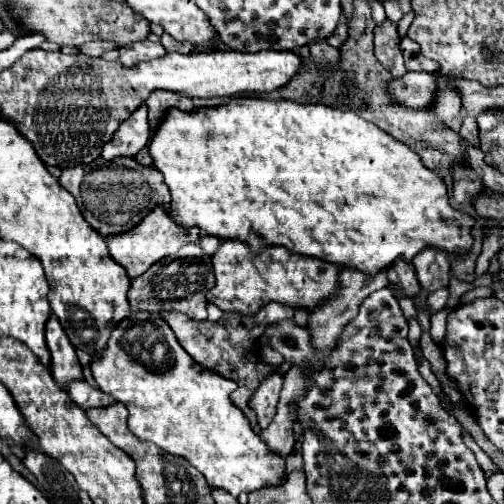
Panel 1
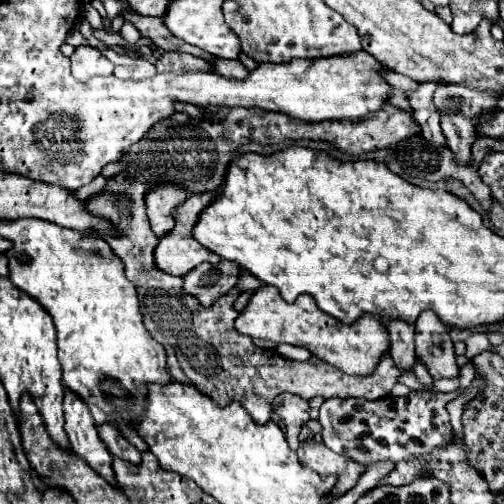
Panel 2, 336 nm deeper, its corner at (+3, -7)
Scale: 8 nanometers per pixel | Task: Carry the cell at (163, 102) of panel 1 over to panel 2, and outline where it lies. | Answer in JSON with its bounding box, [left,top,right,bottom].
[145,186,187,238]

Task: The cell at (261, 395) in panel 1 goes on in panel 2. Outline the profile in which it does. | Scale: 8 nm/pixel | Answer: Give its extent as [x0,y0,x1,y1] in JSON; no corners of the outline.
[273,394,309,442]

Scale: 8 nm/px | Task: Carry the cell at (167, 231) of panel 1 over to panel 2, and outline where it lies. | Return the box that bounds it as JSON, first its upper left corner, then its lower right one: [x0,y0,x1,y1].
[155,192,221,276]

